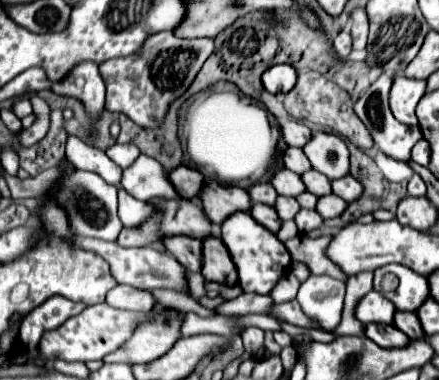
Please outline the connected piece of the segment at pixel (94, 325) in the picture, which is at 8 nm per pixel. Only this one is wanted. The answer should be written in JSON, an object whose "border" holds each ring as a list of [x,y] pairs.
{"border":[[[95,304],[85,308],[81,314],[69,318],[63,326],[59,326],[57,330],[47,332],[41,342],[41,354],[43,358],[47,358],[49,362],[61,358],[67,362],[89,362],[89,360],[101,360],[103,356],[107,356],[109,352],[117,350],[129,336],[131,336],[131,328],[137,324],[137,318],[145,318],[149,314],[143,312],[127,312],[127,310],[119,310],[119,308],[111,308],[109,304]]]}

